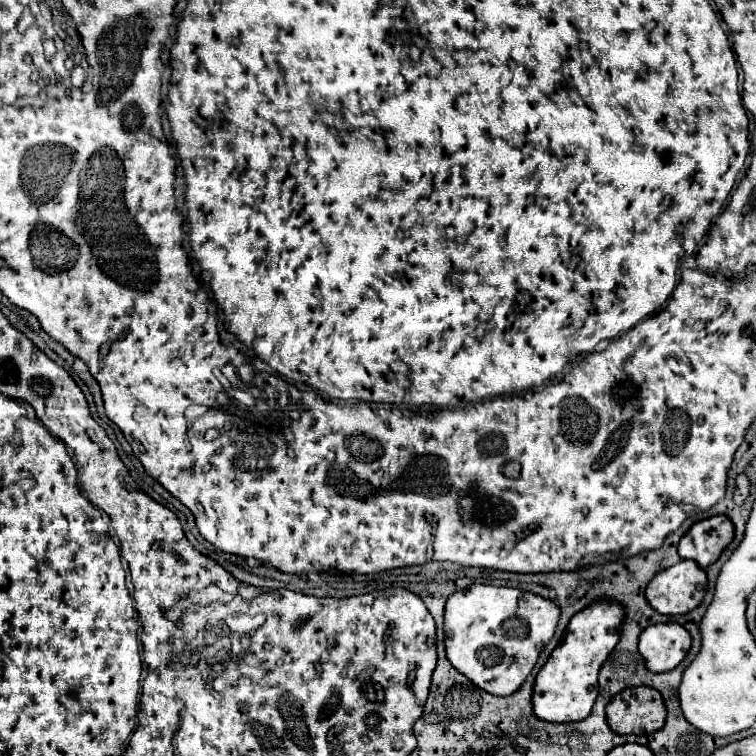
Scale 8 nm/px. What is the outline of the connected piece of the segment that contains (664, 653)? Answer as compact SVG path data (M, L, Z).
M678 623L650 625L642 631L638 651L652 673L664 673L674 669L692 645L690 633Z

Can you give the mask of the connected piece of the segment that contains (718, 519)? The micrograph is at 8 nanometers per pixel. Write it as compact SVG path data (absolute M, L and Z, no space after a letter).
M714 515L690 527L690 531L678 543L678 553L682 559L692 559L706 569L720 557L722 549L732 541L732 537L732 521L726 515Z

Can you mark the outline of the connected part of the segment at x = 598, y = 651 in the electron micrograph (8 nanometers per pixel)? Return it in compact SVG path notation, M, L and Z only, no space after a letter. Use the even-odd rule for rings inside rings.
M598 601L572 617L562 635L562 645L550 653L546 665L536 675L532 707L538 719L548 723L576 723L590 715L598 697L598 671L618 643L622 615L624 611L618 603Z

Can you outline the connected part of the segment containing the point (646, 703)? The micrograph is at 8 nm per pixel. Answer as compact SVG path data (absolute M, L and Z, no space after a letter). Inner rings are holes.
M630 687L606 705L606 721L618 735L654 733L666 719L662 695L652 687Z

